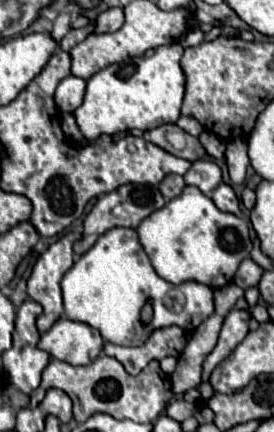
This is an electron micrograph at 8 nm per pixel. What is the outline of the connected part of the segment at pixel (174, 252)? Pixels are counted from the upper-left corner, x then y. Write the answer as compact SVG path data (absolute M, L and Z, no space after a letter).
M186 186L180 196L166 202L164 210L144 218L138 226L138 236L158 276L172 284L200 282L210 288L222 288L232 282L236 268L252 252L248 222L218 210L196 186Z

